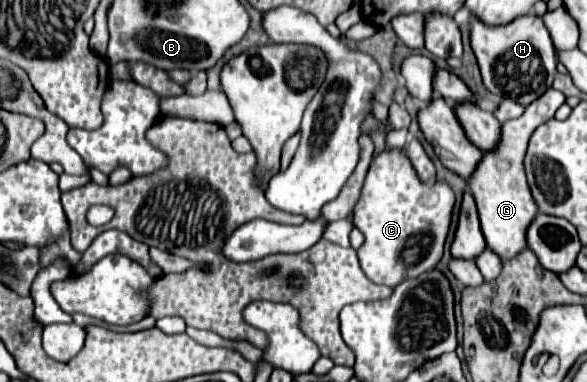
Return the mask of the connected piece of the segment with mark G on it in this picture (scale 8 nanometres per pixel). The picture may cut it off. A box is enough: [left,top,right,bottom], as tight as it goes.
[469,88,565,260]

